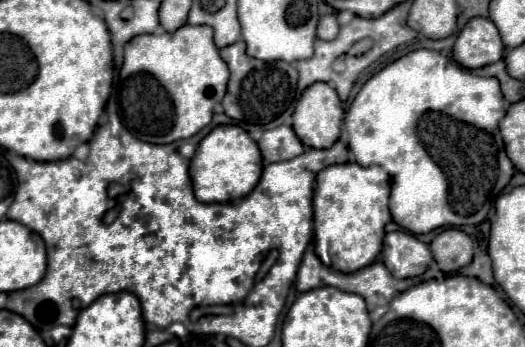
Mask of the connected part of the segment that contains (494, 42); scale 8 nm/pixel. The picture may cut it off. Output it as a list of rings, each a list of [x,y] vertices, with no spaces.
[[[474,17],[460,31],[454,43],[454,61],[466,69],[478,69],[500,61],[504,45],[500,41],[496,25],[490,19]]]

